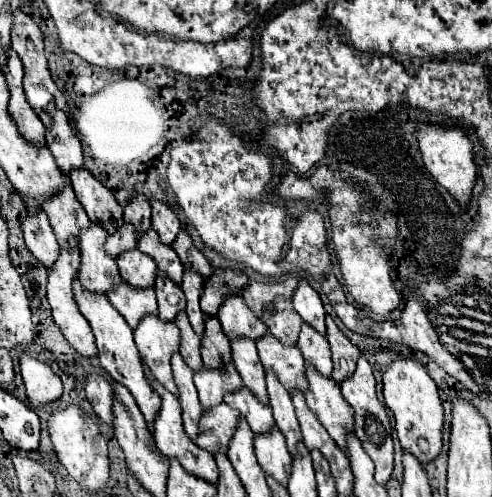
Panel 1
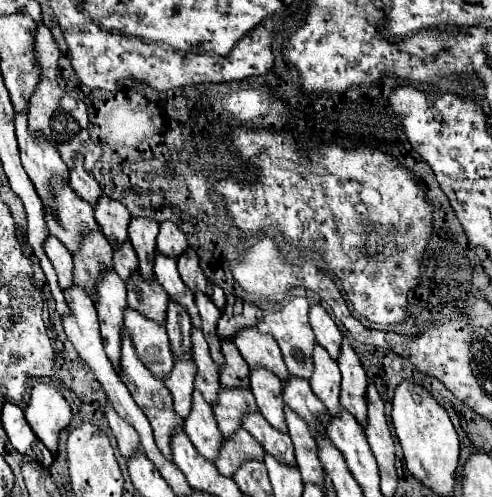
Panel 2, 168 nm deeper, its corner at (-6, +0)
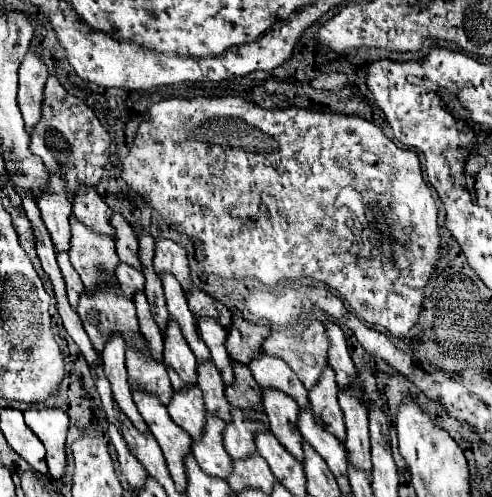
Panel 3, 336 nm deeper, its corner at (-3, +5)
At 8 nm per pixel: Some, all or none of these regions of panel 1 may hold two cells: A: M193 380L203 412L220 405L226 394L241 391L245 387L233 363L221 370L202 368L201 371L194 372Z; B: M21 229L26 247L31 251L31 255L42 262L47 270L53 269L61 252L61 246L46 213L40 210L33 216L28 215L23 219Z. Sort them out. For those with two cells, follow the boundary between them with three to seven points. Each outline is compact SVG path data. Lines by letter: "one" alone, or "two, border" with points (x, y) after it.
A: one
B: one

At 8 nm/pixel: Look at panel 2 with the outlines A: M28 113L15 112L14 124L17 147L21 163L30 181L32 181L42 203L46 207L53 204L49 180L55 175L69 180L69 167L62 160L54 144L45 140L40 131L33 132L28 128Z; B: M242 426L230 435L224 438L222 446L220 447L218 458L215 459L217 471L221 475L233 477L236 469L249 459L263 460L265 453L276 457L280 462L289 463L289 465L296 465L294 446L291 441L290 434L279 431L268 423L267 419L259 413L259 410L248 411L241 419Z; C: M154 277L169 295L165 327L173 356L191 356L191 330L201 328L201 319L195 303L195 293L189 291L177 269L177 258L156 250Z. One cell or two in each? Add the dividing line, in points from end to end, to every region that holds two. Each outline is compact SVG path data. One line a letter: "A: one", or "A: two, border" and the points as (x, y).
A: one
B: two, border (241, 427), (259, 443), (265, 452)
C: two, border (169, 299), (177, 301), (184, 308), (193, 326)

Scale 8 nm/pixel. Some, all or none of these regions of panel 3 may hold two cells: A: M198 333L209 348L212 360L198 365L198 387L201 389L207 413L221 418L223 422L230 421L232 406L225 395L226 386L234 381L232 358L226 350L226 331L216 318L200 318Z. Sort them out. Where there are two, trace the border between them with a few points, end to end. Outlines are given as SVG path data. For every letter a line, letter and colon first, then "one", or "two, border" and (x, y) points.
A: two, border (212, 360), (212, 363), (220, 373), (222, 381), (226, 385)

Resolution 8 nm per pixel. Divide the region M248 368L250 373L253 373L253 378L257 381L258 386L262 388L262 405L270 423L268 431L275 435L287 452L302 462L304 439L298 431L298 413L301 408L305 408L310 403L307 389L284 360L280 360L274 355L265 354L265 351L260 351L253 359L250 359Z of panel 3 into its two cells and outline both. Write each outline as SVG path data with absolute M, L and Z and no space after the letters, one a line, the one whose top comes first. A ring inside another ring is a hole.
M260 351L253 359L250 359L248 368L262 389L279 390L283 394L288 394L301 408L309 405L307 389L284 360Z
M262 389L262 405L270 423L268 431L275 435L287 452L302 462L304 439L298 431L298 413L301 407L288 394L265 389Z

